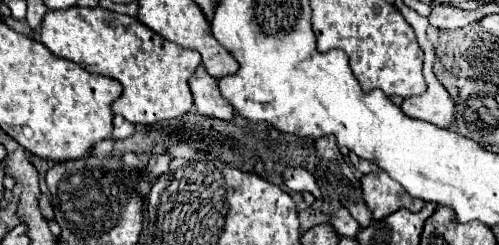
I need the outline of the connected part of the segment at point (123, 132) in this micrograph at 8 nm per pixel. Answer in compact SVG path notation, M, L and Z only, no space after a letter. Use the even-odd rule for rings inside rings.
M114 116L114 134L112 134L112 138L118 140L118 138L128 138L132 134L134 134L134 124L128 122L122 116Z

